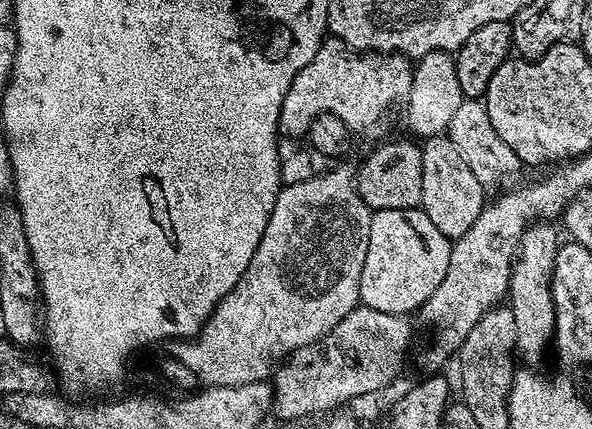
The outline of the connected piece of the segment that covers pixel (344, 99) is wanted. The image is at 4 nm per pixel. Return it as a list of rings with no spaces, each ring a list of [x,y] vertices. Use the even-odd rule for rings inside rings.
[[[325,37],[314,52],[314,60],[294,76],[280,109],[280,134],[303,139],[308,126],[319,114],[333,114],[353,132],[372,130],[388,114],[391,106],[407,99],[411,92],[413,63],[402,54],[374,54],[350,50],[337,38]]]

